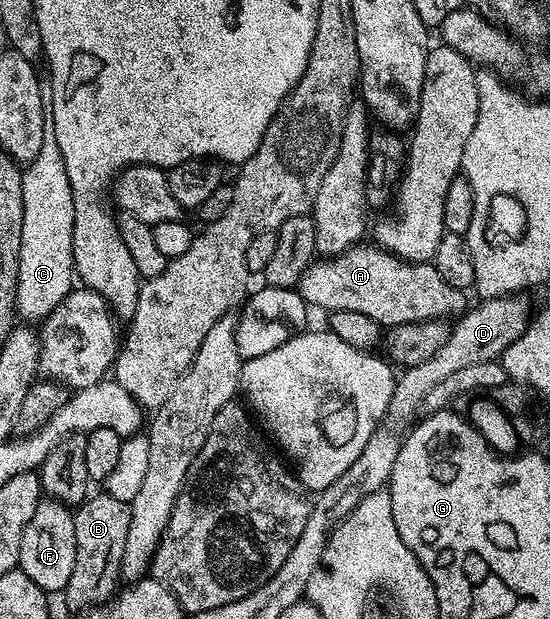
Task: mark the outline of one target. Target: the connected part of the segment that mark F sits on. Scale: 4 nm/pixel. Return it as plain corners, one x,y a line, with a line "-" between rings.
53,499
39,500
36,511
32,511
32,519
28,527
24,527
24,535
20,539
20,559
18,568
36,587
40,587
48,595
61,594
65,590
68,578
72,575
72,567
76,567
76,527
74,514
61,501

